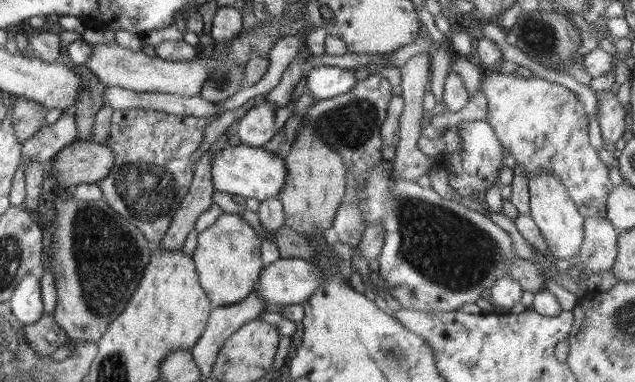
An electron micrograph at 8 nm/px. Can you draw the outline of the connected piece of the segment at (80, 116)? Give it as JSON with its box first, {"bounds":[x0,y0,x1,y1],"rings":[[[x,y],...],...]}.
{"bounds":[61,33,105,141],"rings":[[[67,33],[61,34],[64,40],[64,60],[65,65],[75,69],[77,74],[81,75],[84,86],[79,90],[77,100],[75,102],[74,118],[77,127],[78,137],[82,141],[93,141],[93,126],[97,112],[103,107],[103,91],[105,85],[101,84],[96,75],[88,70],[86,66],[77,66],[69,62],[66,56],[66,46],[81,39],[80,35]]]}

